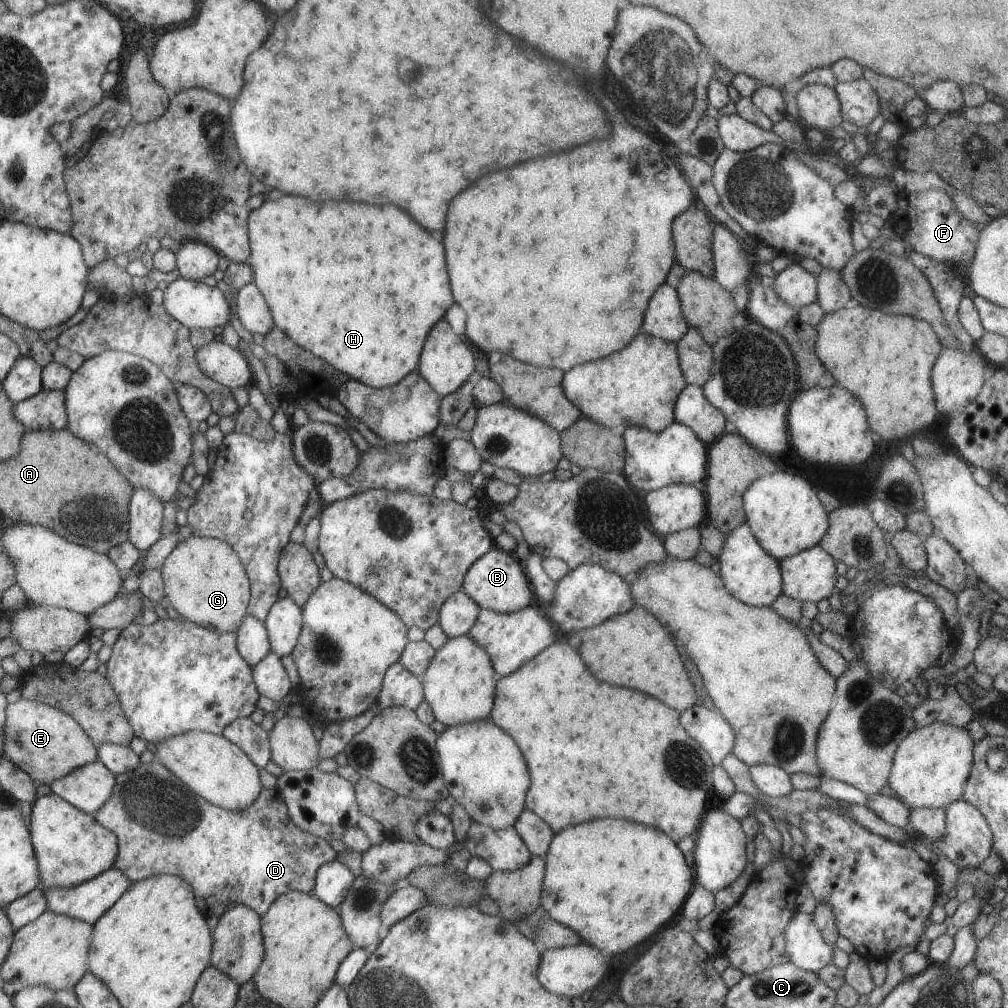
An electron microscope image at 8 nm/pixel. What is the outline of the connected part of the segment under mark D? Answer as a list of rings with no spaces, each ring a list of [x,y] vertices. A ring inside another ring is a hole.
[[[158,760],[152,761],[152,764],[140,764],[132,772],[118,775],[112,796],[93,818],[118,838],[119,852],[113,868],[124,872],[132,883],[152,875],[180,877],[190,884],[196,907],[206,919],[210,916],[220,918],[229,909],[239,905],[254,910],[262,917],[268,912],[272,902],[286,892],[313,893],[320,866],[337,859],[337,853],[326,840],[302,832],[292,822],[284,798],[277,788],[263,788],[258,799],[253,804],[248,804],[248,808],[244,810],[227,810],[206,802],[202,796],[196,796],[196,792]]]

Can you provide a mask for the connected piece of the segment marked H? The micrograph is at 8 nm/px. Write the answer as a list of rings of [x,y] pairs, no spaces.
[[[282,196],[276,202],[265,200],[260,208],[250,212],[248,234],[250,256],[248,256],[246,264],[253,270],[253,282],[266,300],[272,312],[275,326],[280,328],[280,331],[284,332],[298,346],[312,352],[312,355],[324,360],[350,379],[358,380],[371,388],[391,387],[415,370],[420,362],[420,355],[430,329],[440,319],[444,319],[448,306],[454,302],[452,292],[450,292],[450,280],[448,280],[448,268],[446,268],[442,242],[438,242],[430,232],[426,232],[422,226],[418,226],[404,210],[400,210],[394,204],[370,206],[364,202],[350,202],[350,200],[312,202],[308,198]]]

